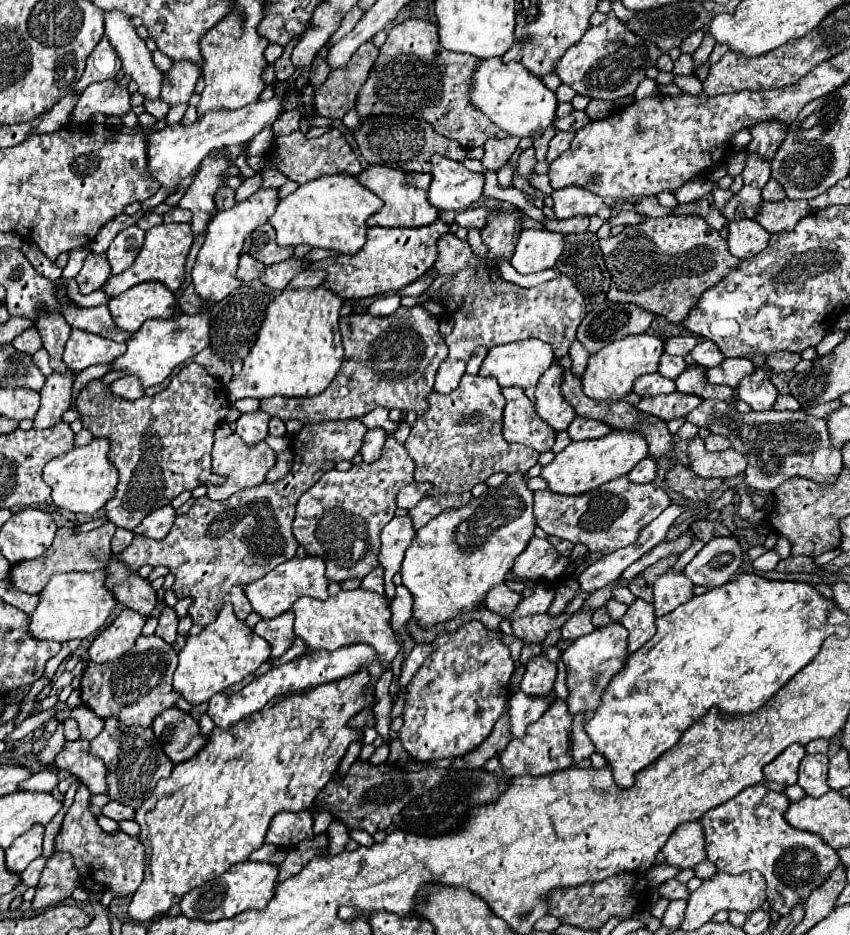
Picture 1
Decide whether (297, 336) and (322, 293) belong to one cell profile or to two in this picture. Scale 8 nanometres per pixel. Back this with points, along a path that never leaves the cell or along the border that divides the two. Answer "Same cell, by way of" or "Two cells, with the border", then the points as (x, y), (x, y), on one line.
Same cell, by way of (306, 315)

